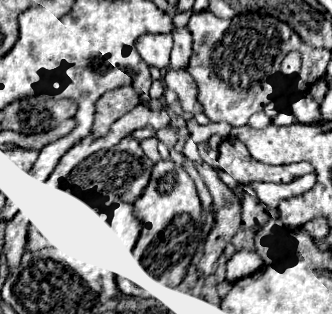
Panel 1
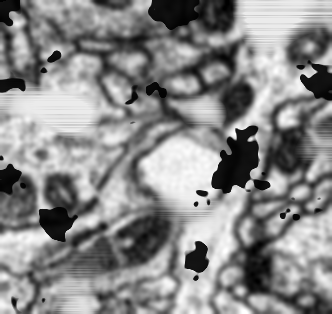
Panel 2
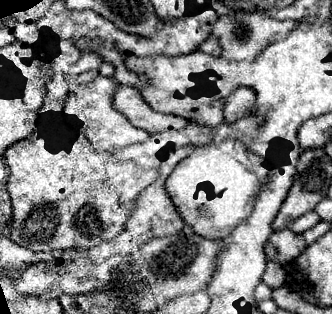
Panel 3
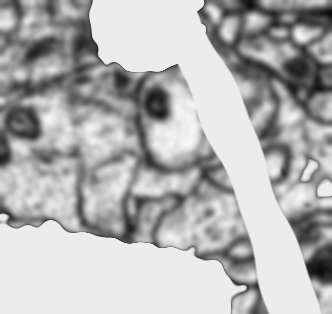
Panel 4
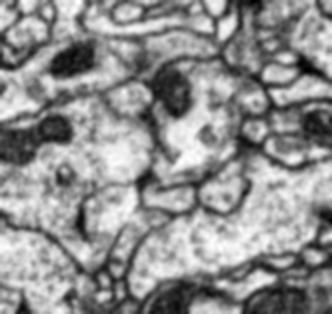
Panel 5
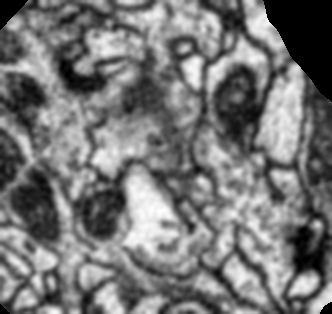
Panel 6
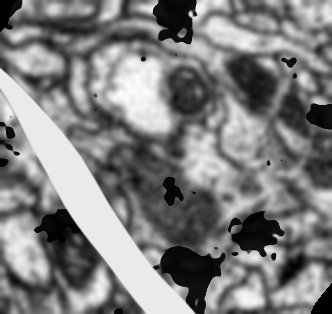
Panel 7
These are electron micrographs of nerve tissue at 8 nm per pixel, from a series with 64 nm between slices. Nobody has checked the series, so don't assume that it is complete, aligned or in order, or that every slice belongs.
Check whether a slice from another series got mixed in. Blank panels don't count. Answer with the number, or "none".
1

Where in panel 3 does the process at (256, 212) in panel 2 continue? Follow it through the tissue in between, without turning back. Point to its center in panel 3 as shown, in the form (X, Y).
(302, 223)

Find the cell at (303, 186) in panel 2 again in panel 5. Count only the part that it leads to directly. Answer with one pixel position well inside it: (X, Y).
(271, 75)

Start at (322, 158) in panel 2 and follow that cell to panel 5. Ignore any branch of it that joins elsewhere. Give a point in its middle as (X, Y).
(309, 87)

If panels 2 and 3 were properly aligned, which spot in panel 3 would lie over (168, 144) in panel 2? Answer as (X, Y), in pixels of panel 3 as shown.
(193, 163)

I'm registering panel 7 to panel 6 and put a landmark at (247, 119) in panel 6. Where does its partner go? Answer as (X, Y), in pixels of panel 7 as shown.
(59, 251)

